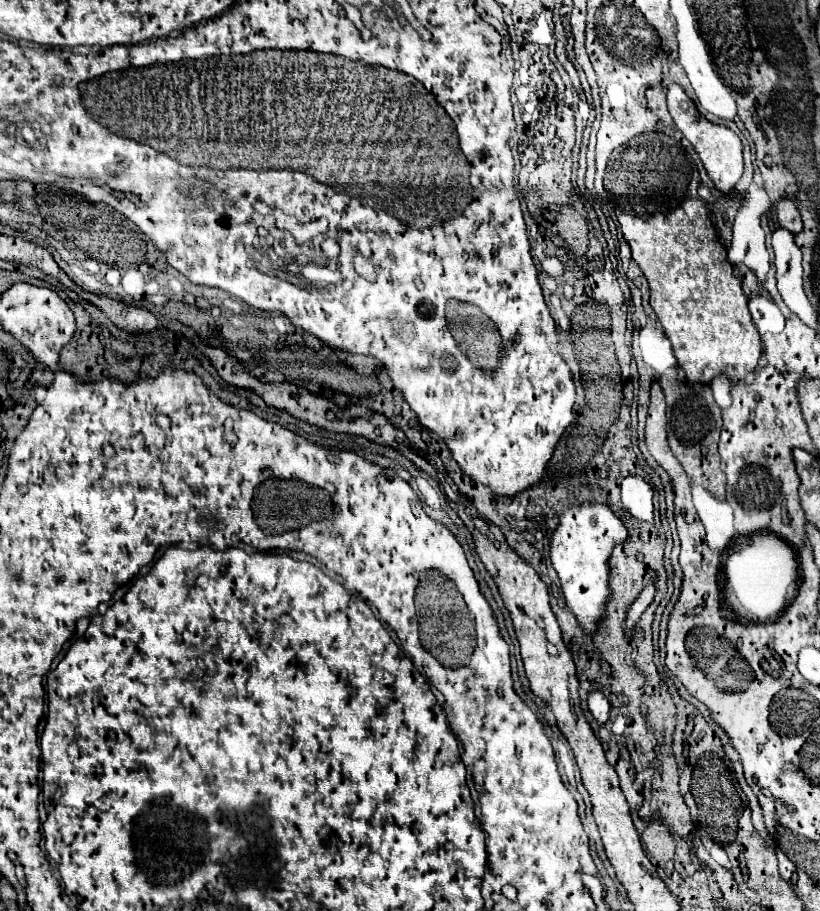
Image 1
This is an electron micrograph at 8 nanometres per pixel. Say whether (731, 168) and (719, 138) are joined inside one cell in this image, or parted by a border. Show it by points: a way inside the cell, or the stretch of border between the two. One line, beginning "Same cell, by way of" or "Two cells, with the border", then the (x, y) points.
Same cell, by way of (725, 153)

